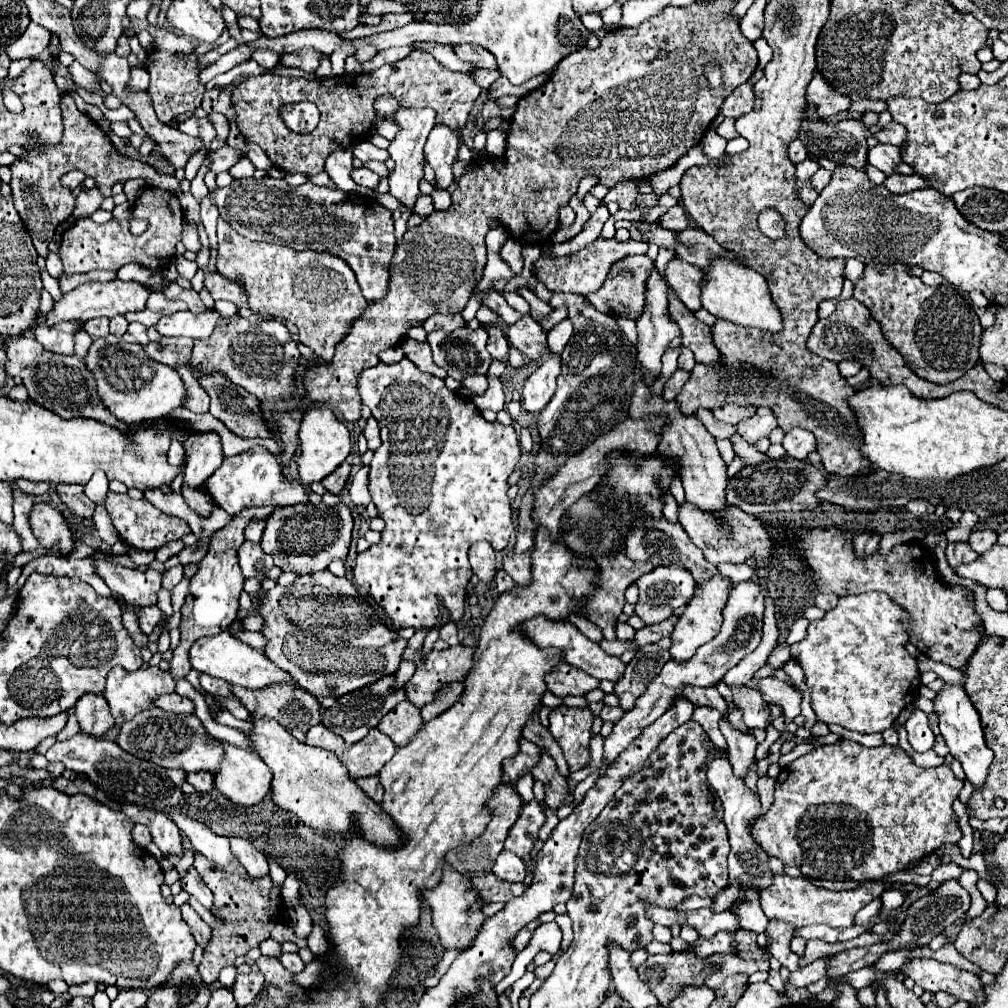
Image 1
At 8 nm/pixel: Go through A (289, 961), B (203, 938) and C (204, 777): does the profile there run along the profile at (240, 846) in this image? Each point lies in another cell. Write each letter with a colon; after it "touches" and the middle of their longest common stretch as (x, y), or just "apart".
A: apart
B: apart
C: apart

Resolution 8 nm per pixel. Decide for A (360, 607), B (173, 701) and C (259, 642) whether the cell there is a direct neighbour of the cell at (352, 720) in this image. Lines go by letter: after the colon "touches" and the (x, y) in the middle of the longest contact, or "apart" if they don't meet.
A: touches (366, 684)
B: apart
C: apart

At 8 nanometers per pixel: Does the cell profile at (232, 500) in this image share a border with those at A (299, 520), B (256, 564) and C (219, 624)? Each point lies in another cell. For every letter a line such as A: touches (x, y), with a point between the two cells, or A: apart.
A: touches (292, 505)
B: apart
C: touches (254, 506)

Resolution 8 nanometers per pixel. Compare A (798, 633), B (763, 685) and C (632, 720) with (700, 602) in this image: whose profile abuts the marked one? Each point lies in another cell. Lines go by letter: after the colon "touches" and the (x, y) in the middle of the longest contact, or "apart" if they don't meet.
A: apart
B: apart
C: touches (713, 637)

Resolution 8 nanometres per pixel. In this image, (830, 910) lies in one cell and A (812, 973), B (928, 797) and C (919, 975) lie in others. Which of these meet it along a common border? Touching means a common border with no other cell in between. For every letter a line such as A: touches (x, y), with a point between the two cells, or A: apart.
A: apart
B: touches (872, 881)
C: apart

